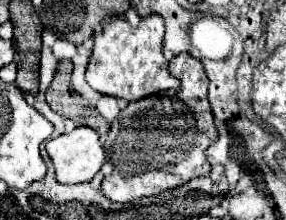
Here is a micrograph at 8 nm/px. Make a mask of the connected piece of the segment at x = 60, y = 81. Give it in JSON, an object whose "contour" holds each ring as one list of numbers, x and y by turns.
{"contour":[[59,74,54,77,46,93,46,101,50,108,63,117,77,121,77,125,87,125,95,129,99,135,107,135,109,123,99,115,97,109,91,109,87,101,70,89,70,76]]}

